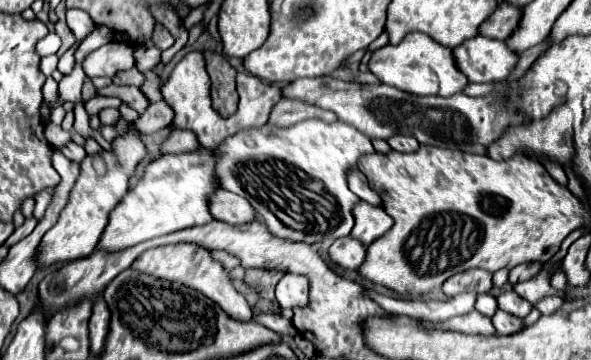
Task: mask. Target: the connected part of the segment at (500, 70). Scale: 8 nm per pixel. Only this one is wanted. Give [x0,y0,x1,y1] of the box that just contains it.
[454,36,518,82]

